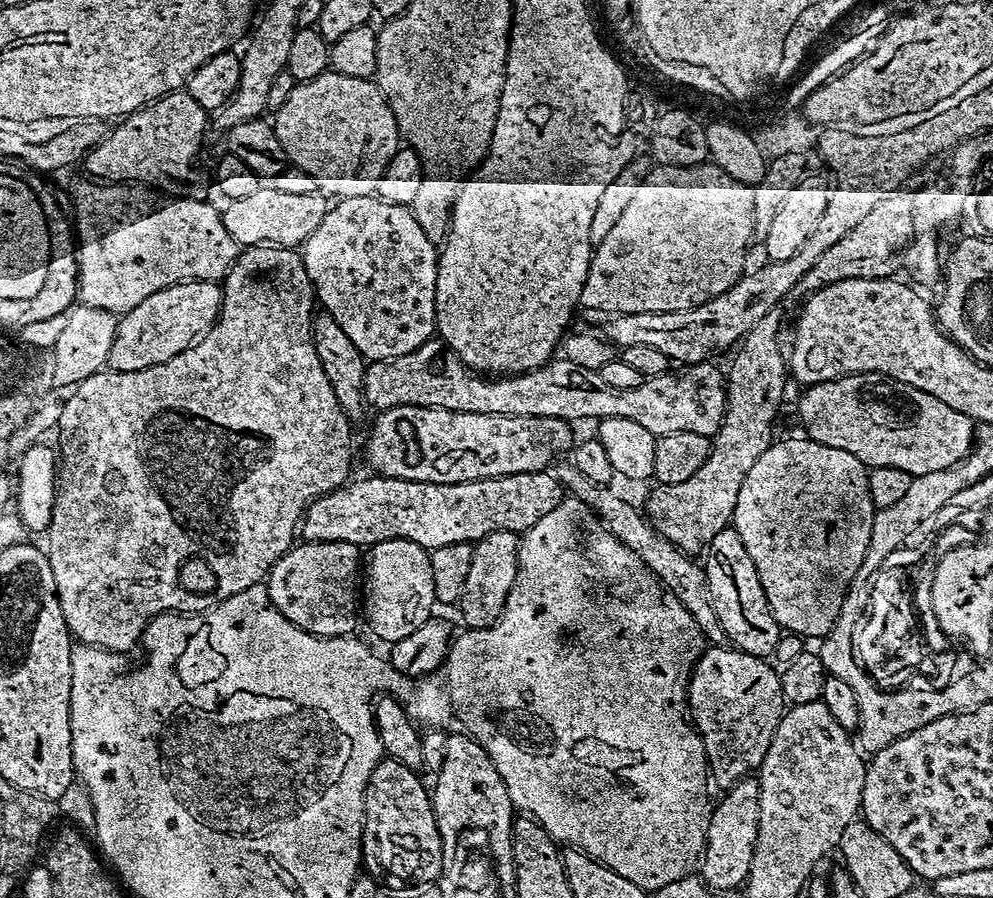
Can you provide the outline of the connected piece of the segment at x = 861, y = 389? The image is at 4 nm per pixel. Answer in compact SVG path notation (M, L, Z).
M867 375L843 376L830 382L807 385L801 392L804 392L800 396L800 424L804 427L803 435L822 446L830 446L834 450L846 450L846 454L854 454L854 458L861 460L868 468L898 466L898 470L906 470L912 477L925 476L926 474L934 474L938 470L946 470L960 460L966 459L974 447L974 422L969 416L962 414L958 410L950 410L950 406L946 406L946 402L938 402L938 398L934 398L934 394L926 394L909 384L897 384L884 378L875 380Z

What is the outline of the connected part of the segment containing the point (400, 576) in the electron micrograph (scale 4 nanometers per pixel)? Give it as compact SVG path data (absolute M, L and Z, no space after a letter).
M387 540L371 545L366 552L366 571L362 576L362 616L368 619L368 628L388 646L398 643L402 638L418 630L422 622L433 615L436 604L434 594L434 574L430 570L429 549L418 546L409 540Z

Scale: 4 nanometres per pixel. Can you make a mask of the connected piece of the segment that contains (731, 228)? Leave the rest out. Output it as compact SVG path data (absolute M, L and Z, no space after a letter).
M711 162L690 168L657 167L648 181L637 183L634 198L614 222L610 234L592 249L590 270L579 303L607 314L685 312L730 290L746 271L744 255L753 243L753 185L743 184Z

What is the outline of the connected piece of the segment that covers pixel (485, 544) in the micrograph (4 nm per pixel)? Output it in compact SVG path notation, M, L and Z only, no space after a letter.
M491 532L472 544L470 570L458 601L460 616L468 628L488 628L500 617L510 586L514 584L519 553L520 540L515 532Z

